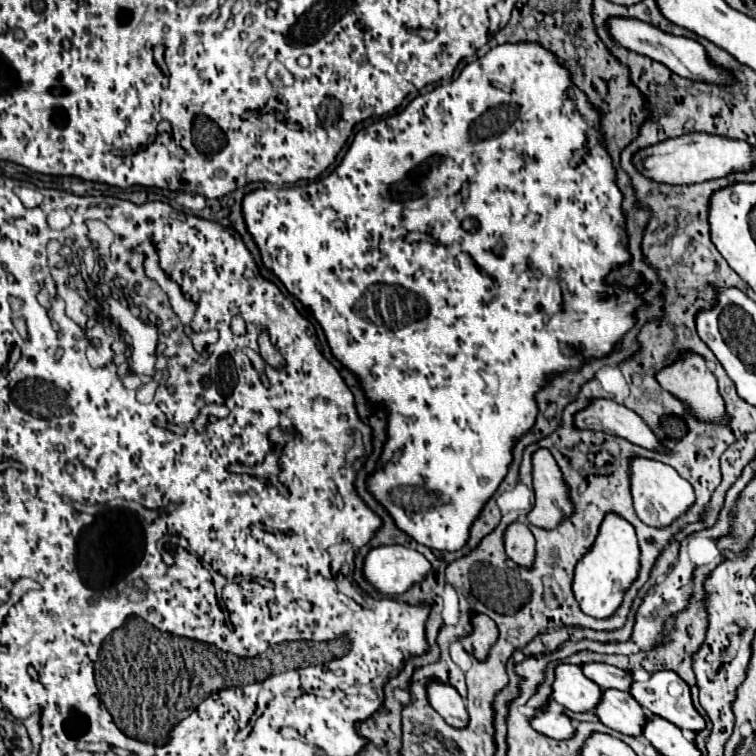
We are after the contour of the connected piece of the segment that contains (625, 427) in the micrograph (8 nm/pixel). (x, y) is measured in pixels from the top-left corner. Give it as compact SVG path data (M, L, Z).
M594 400L584 412L576 414L576 426L620 436L652 452L668 452L662 440L654 434L652 428L648 428L642 418L616 400Z

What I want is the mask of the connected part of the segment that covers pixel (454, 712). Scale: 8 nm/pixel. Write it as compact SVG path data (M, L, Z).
M430 682L428 700L432 708L454 728L468 726L468 712L464 710L462 696L448 684Z

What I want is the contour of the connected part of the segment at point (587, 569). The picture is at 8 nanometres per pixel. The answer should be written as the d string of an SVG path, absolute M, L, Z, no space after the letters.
M608 514L600 526L594 546L576 564L572 588L582 612L598 620L614 616L624 600L624 594L638 578L638 572L640 572L640 548L634 528L618 514Z

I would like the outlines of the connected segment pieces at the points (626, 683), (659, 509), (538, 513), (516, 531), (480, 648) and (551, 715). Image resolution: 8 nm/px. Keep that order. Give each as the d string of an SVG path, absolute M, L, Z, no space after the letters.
M586 664L586 666L582 666L582 672L584 672L584 676L588 676L592 682L602 686L604 690L614 688L614 690L630 692L630 686L634 682L630 672L624 672L616 666L608 666L608 664Z
M636 458L632 460L632 498L634 498L634 508L638 518L652 528L666 528L672 522L676 522L682 514L690 510L690 506L696 502L694 490L690 482L678 476L678 472L662 462L656 460L646 460L646 458Z
M538 450L532 458L532 464L536 504L526 520L528 524L534 524L538 528L552 530L560 522L564 522L564 518L572 516L572 498L568 494L568 486L560 474L560 468L548 450Z
M514 522L508 526L506 536L506 554L510 560L514 560L518 566L532 568L534 566L534 556L536 556L536 540L524 522Z
M486 614L474 616L474 632L460 640L460 644L470 652L478 662L484 662L488 658L490 648L498 640L498 626L494 620L490 620Z
M544 710L542 716L532 718L532 726L534 726L534 730L538 730L554 740L568 740L576 734L572 720L566 714L556 714L552 710Z

